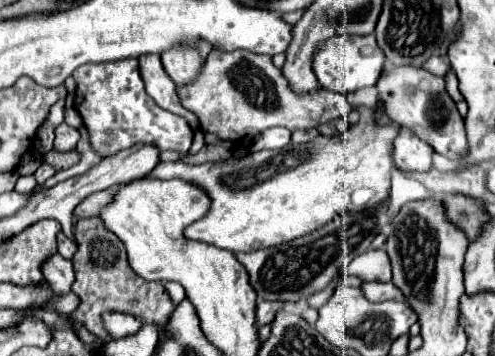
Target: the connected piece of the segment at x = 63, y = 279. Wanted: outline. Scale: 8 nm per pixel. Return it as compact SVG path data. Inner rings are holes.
M53 254L51 258L47 258L47 262L43 262L43 278L57 294L67 294L71 292L71 284L75 280L73 264L61 254Z

